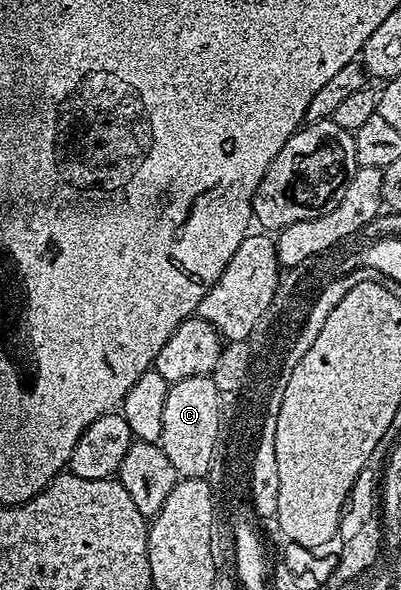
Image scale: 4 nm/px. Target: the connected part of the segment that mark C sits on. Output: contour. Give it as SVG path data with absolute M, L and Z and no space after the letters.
M210 375L181 378L172 383L165 398L165 422L161 425L159 447L173 464L180 477L197 480L208 475L210 464L219 447L219 423L224 419L225 408L221 403L216 384Z

